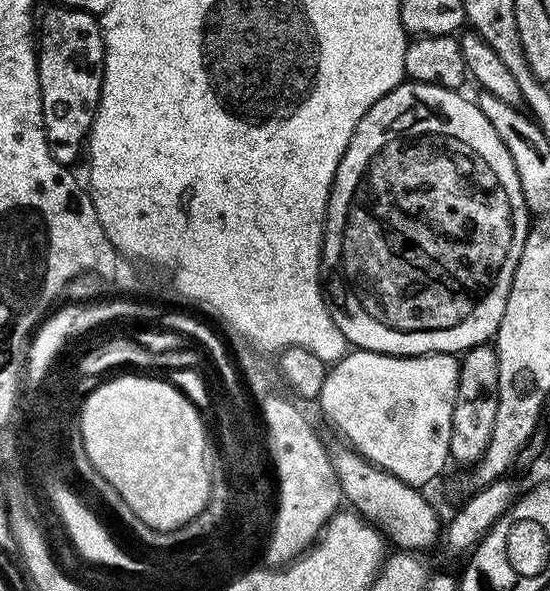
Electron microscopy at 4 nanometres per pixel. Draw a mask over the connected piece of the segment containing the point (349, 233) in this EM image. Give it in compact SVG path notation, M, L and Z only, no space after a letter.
M402 82L396 89L380 97L380 101L376 101L372 109L360 117L360 125L356 125L356 133L352 133L352 141L348 141L348 149L344 149L344 157L340 157L334 183L330 186L330 200L326 203L326 228L322 234L322 274L324 298L330 308L332 321L336 321L336 329L344 333L351 348L384 355L454 355L489 344L498 334L498 326L508 305L512 277L516 273L526 235L532 229L530 219L532 215L520 189L520 177L516 177L516 165L512 165L512 157L508 149L504 149L504 141L500 141L488 117L480 113L477 102L440 85Z

